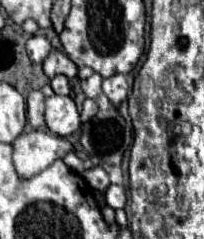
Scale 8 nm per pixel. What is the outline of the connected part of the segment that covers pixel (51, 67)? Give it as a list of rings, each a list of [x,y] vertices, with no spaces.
[[[52,50],[52,54],[44,60],[44,74],[52,80],[58,72],[62,74],[62,70],[78,70],[78,66],[64,52]]]

